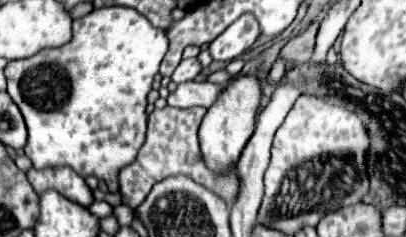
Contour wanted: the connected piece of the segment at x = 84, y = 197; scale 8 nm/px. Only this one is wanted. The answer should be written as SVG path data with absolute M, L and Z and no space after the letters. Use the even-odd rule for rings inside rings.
M57 166L57 168L45 168L45 170L31 168L27 172L27 178L37 194L41 194L47 188L53 188L81 206L89 206L93 202L93 194L89 186L69 166Z

